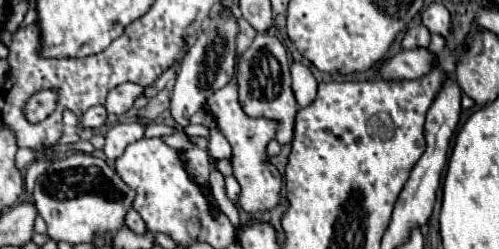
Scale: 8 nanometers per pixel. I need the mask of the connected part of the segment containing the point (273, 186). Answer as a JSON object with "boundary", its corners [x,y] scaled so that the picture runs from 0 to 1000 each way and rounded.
{"boundary":[[[457,333],[449,357],[437,357],[425,390],[417,390],[413,438],[425,454],[437,518],[445,526],[453,566],[465,582],[465,639],[461,647],[469,671],[469,711],[485,751],[477,831],[493,855],[505,855],[505,863],[517,847],[533,847],[533,839],[553,831],[557,783],[561,783],[561,695],[537,647],[537,622],[533,622],[533,582],[537,582],[537,566],[549,558],[553,494],[537,486],[537,478],[497,470],[477,414],[473,333]]]}

